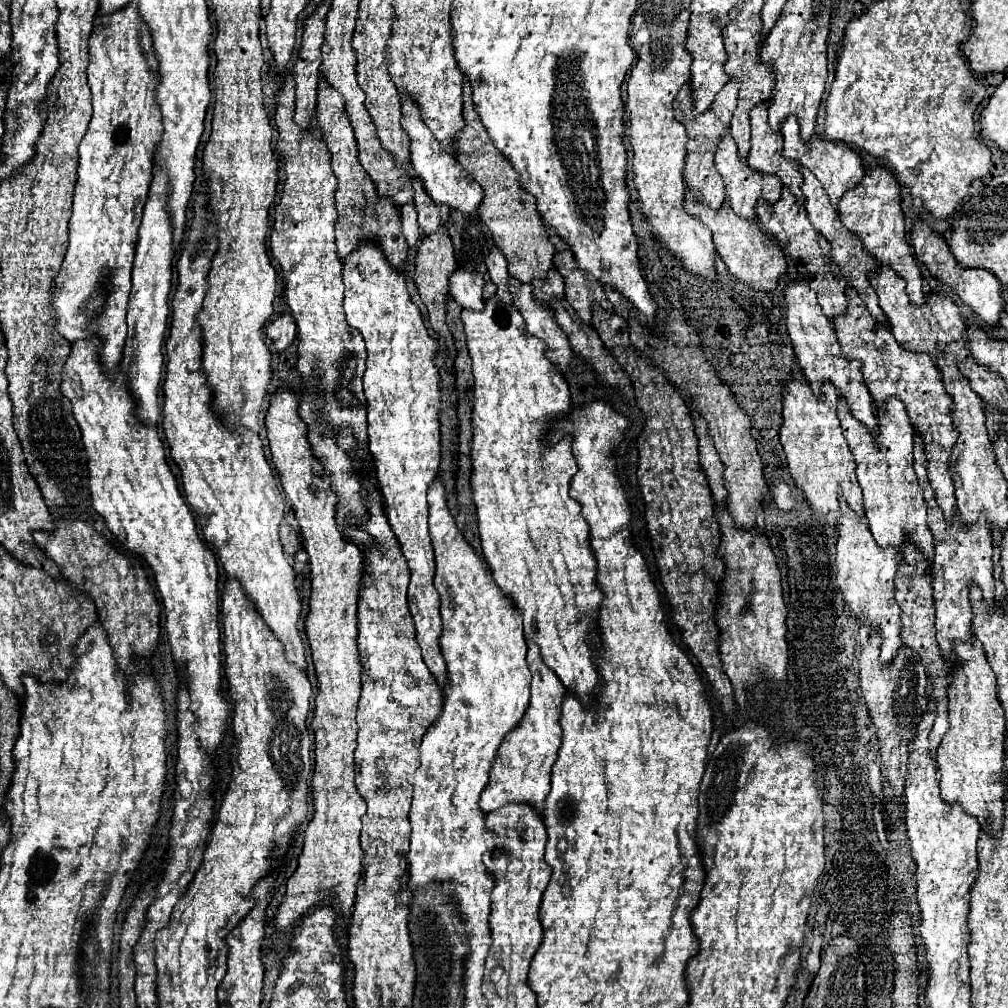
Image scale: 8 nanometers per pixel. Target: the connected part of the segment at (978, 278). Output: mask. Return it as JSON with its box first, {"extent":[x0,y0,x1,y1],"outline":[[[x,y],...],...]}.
{"extent":[912,222,1004,328],"outline":[[[916,222],[914,230],[912,230],[912,246],[914,246],[914,254],[916,260],[920,264],[924,264],[928,268],[928,272],[942,284],[946,284],[972,312],[974,316],[980,320],[982,326],[986,328],[994,328],[1000,322],[1000,314],[1004,310],[1004,300],[1000,296],[1000,282],[996,280],[996,276],[988,270],[982,268],[960,268],[946,244],[946,240],[938,234],[934,234],[924,222]]]}

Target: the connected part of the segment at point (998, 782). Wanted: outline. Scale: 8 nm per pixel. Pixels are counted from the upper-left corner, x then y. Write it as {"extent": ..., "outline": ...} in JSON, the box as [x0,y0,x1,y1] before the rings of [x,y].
{"extent":[936,636,1006,838],"outline":[[[972,636],[972,642],[956,642],[956,654],[964,662],[962,666],[954,668],[952,684],[948,688],[948,720],[950,730],[944,734],[936,764],[940,770],[940,794],[944,804],[954,806],[958,804],[966,814],[976,816],[982,832],[986,832],[992,838],[1000,838],[1002,832],[1002,820],[1004,820],[1004,794],[1006,786],[1002,784],[1002,768],[1004,768],[1004,712],[1000,708],[1000,702],[996,698],[996,678],[990,670],[990,664],[986,662],[982,644]]]}

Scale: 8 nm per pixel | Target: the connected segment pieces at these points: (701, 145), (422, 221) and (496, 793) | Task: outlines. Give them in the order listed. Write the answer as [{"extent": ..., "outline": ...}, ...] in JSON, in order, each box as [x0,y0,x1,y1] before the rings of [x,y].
[{"extent":[674,80,738,208],"outline":[[[730,80],[720,92],[718,96],[714,98],[714,104],[710,106],[710,110],[706,110],[704,114],[698,114],[694,116],[690,106],[692,106],[692,100],[690,100],[690,92],[688,92],[688,86],[686,84],[676,100],[674,100],[674,118],[684,124],[686,132],[688,132],[688,144],[686,144],[686,166],[684,166],[684,182],[688,186],[688,192],[692,196],[696,196],[702,204],[710,206],[710,208],[718,208],[722,206],[724,202],[724,182],[722,178],[718,176],[716,168],[714,168],[714,154],[716,154],[716,148],[720,144],[720,138],[722,138],[722,132],[730,128],[730,120],[732,120],[732,114],[736,110],[736,98],[738,98],[738,86],[736,86],[736,80]]]},{"extent":[412,178,450,234],"outline":[[[418,178],[412,180],[412,186],[414,186],[414,204],[416,204],[418,224],[422,228],[422,234],[432,234],[432,232],[446,228],[450,210],[446,206],[432,204],[430,196],[426,194],[426,190]]]},{"extent":[480,642,566,816],"outline":[[[528,642],[528,668],[532,672],[532,696],[530,706],[524,714],[522,724],[514,728],[502,742],[498,760],[494,762],[494,772],[490,772],[490,784],[480,796],[480,808],[488,812],[498,810],[506,804],[528,804],[544,816],[546,796],[550,794],[550,770],[556,760],[562,728],[560,728],[560,712],[562,700],[566,698],[566,688],[558,680],[558,676],[546,668],[540,658],[540,650]]]}]

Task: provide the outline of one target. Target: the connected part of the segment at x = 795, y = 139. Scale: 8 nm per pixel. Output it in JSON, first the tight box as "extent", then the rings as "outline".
{"extent":[782,116,864,212],"outline":[[[790,116],[784,124],[782,124],[782,136],[784,136],[784,156],[786,160],[796,160],[798,164],[802,164],[804,168],[810,168],[812,174],[820,180],[820,184],[824,186],[830,202],[834,204],[836,212],[838,212],[838,202],[840,198],[856,188],[860,184],[860,180],[864,178],[864,168],[860,162],[860,156],[856,150],[844,146],[844,144],[834,144],[834,142],[826,142],[822,138],[814,138],[808,144],[804,144],[800,140],[800,130],[798,130],[798,122],[794,116]]]}

